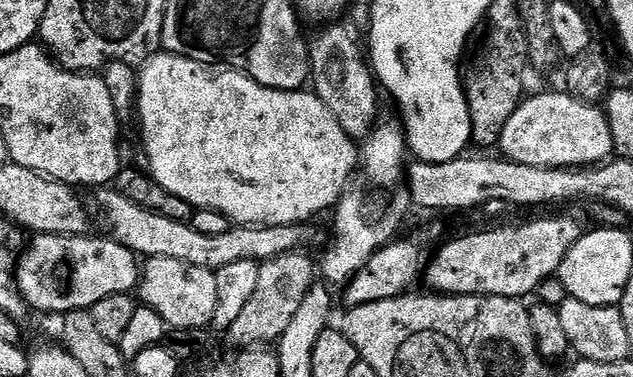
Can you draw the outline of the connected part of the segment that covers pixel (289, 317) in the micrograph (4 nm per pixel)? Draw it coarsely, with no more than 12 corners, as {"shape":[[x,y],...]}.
{"shape":[[308,251],[264,261],[231,326],[234,349],[273,346],[315,287]]}

